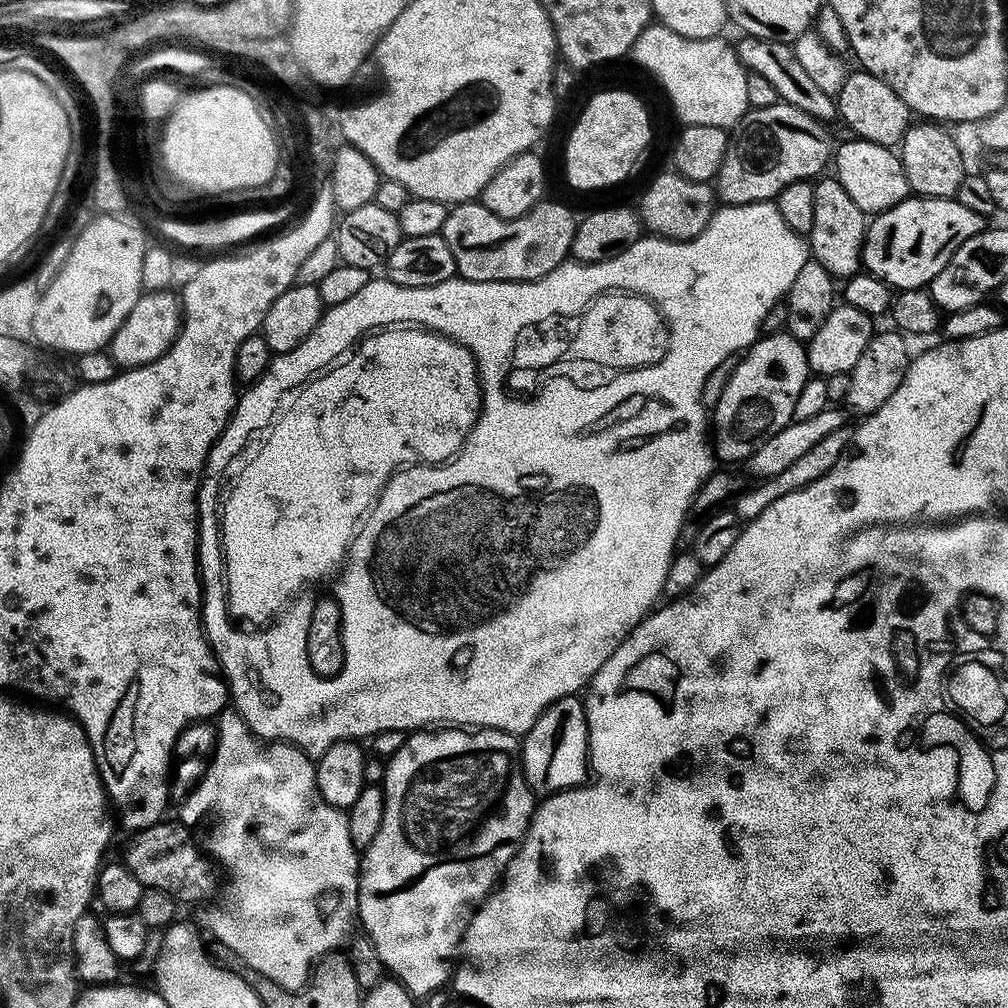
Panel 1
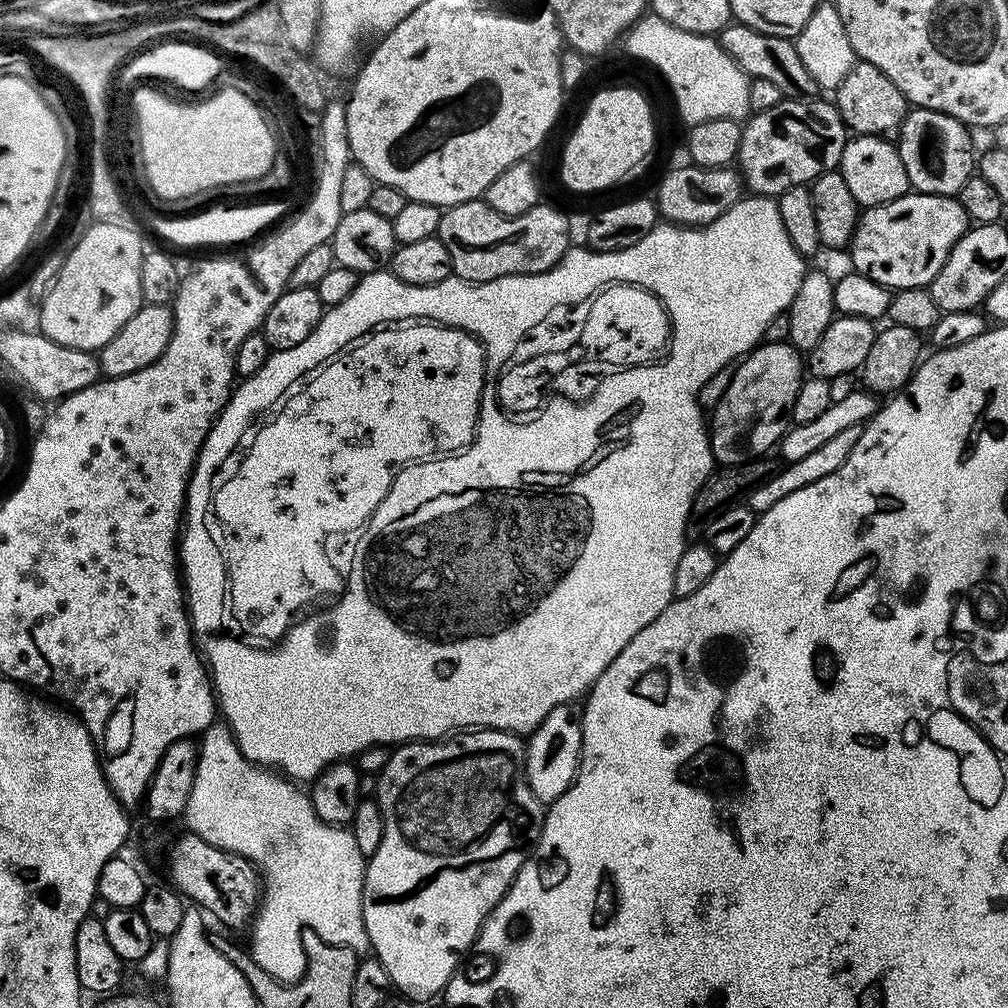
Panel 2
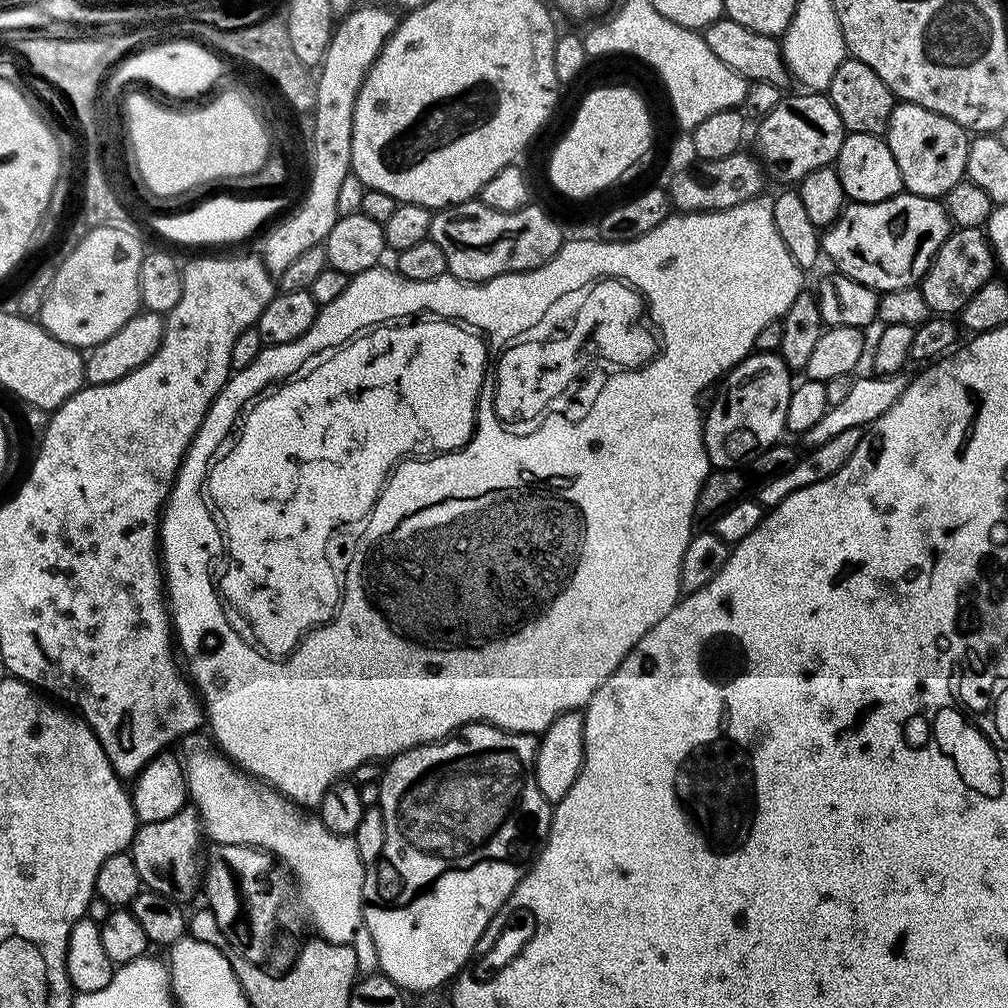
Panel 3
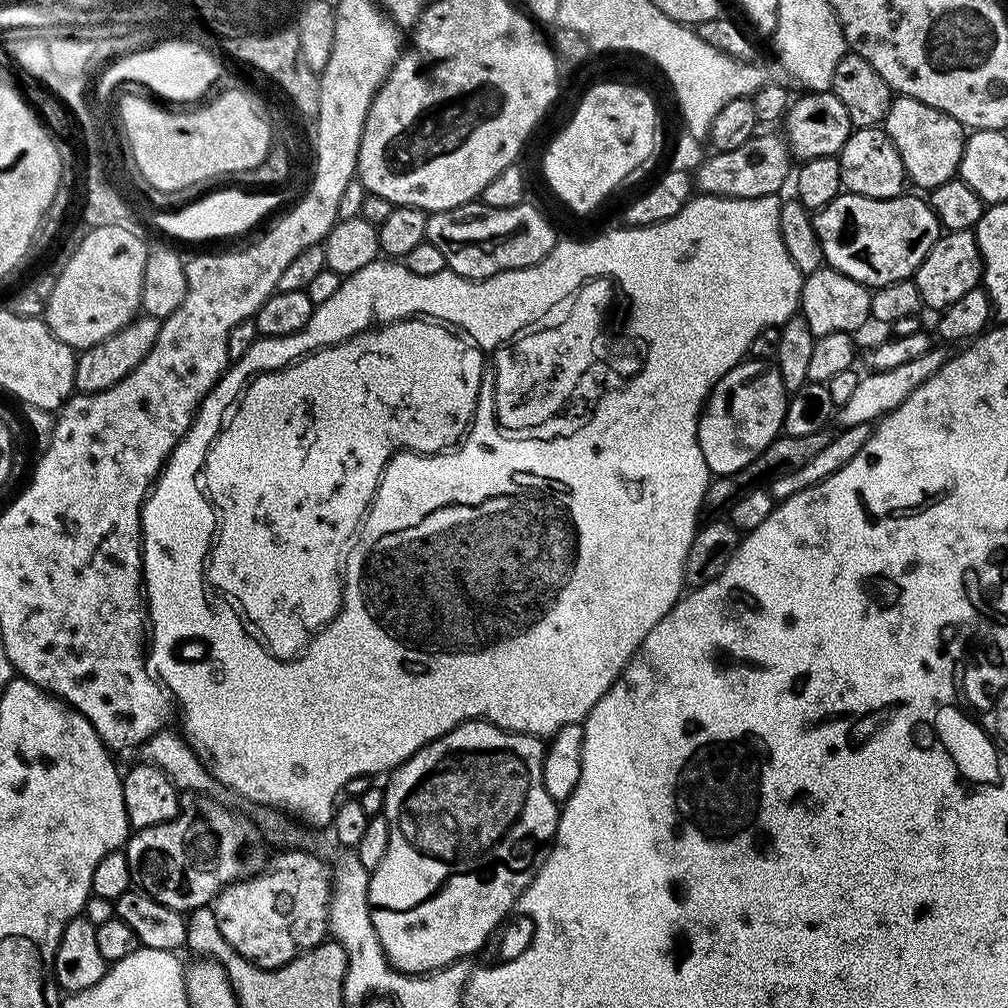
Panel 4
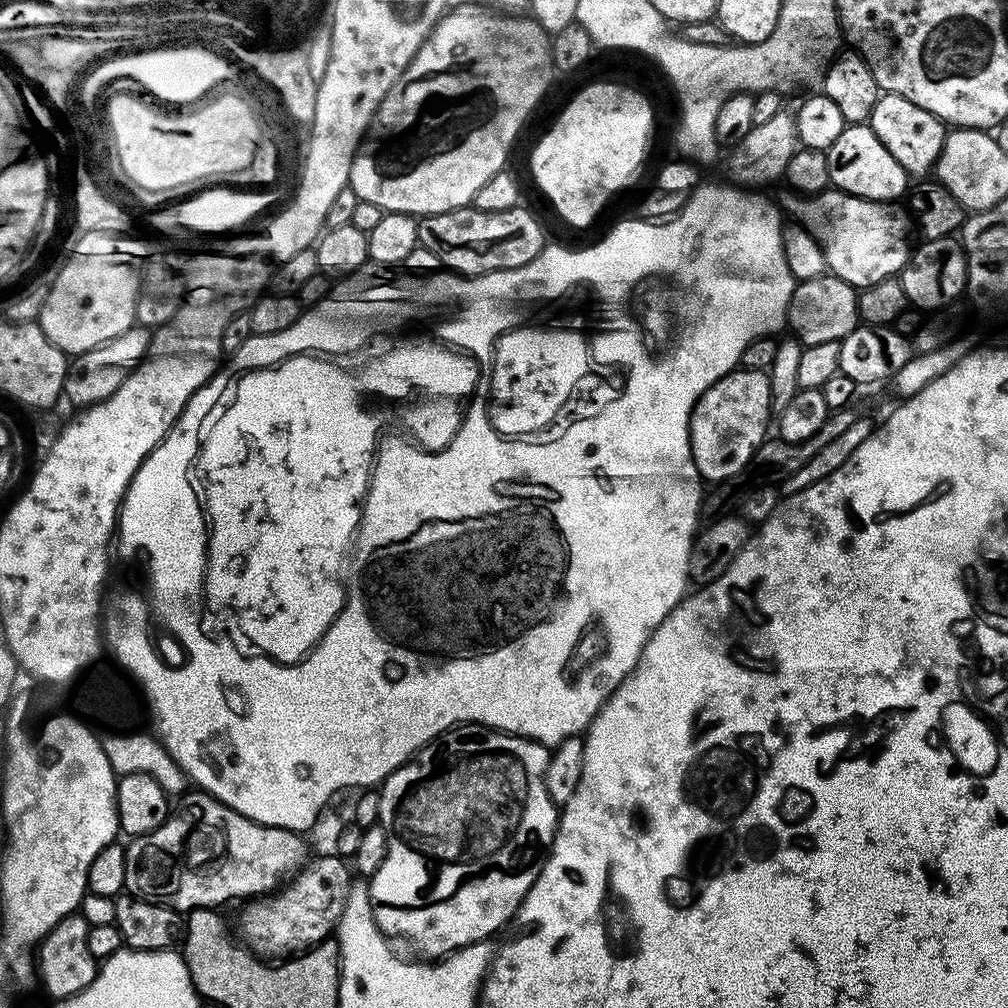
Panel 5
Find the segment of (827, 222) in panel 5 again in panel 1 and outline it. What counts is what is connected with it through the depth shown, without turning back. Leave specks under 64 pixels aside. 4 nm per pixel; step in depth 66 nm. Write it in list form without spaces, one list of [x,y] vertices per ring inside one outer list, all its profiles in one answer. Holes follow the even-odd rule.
[[[909,195],[908,199],[898,202],[898,206],[890,206],[890,210],[877,212],[867,221],[864,233],[864,255],[862,264],[871,275],[885,280],[894,290],[905,288],[927,289],[932,279],[942,271],[942,266],[954,258],[954,250],[966,242],[966,238],[974,238],[986,227],[985,217],[974,214],[974,210],[962,206],[954,198],[946,196]]]

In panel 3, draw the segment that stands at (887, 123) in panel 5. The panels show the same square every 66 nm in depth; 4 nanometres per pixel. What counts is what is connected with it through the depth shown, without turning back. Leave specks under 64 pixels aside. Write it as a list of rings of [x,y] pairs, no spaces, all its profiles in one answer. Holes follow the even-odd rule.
[[[900,102],[888,119],[886,139],[898,170],[902,170],[905,189],[914,195],[942,198],[958,181],[965,179],[970,136],[958,122],[917,104]]]

